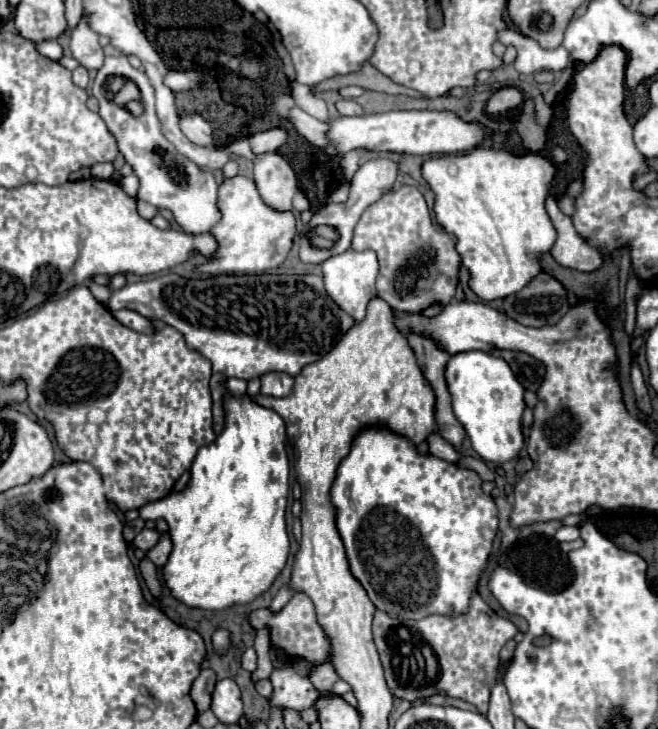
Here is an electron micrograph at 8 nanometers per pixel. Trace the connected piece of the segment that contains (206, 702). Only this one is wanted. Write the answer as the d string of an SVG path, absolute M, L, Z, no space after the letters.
M203 669L199 673L199 677L193 681L191 685L191 699L197 707L199 713L205 713L211 705L211 693L213 693L213 687L215 687L215 673L211 669Z

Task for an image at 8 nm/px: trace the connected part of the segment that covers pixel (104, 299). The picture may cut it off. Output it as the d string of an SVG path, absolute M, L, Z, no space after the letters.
M89 281L89 283L87 283L87 287L89 287L89 291L93 293L93 297L97 297L97 301L101 301L103 305L107 305L107 303L109 303L111 289L109 289L107 285L97 285L97 283Z

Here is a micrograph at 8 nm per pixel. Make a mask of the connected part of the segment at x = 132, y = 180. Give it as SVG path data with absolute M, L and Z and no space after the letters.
M135 175L123 177L123 179L119 181L119 185L121 185L121 189L123 189L127 195L131 195L131 197L135 197L135 195L137 195L137 187L139 187L139 181L137 181L137 177L135 177Z

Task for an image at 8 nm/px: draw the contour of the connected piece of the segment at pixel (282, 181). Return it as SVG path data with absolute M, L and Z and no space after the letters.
M237 141L235 145L231 145L231 151L247 157L253 163L255 183L267 205L277 211L293 209L291 201L299 191L299 185L295 171L281 153L253 153L245 141Z

